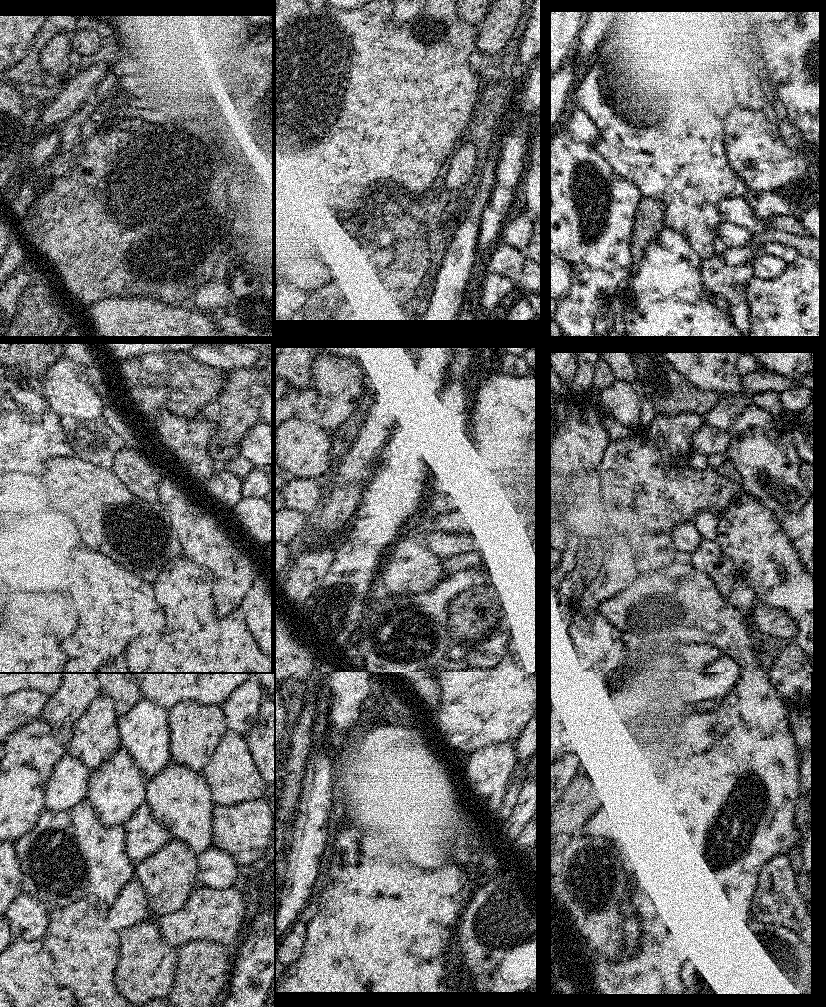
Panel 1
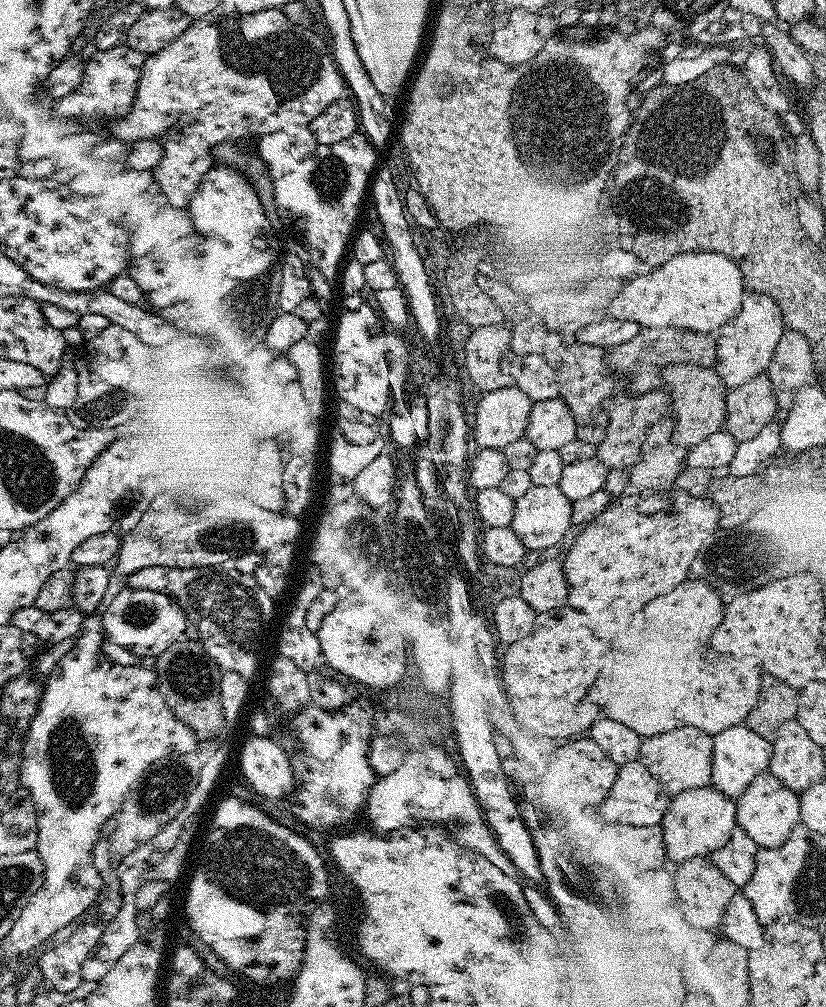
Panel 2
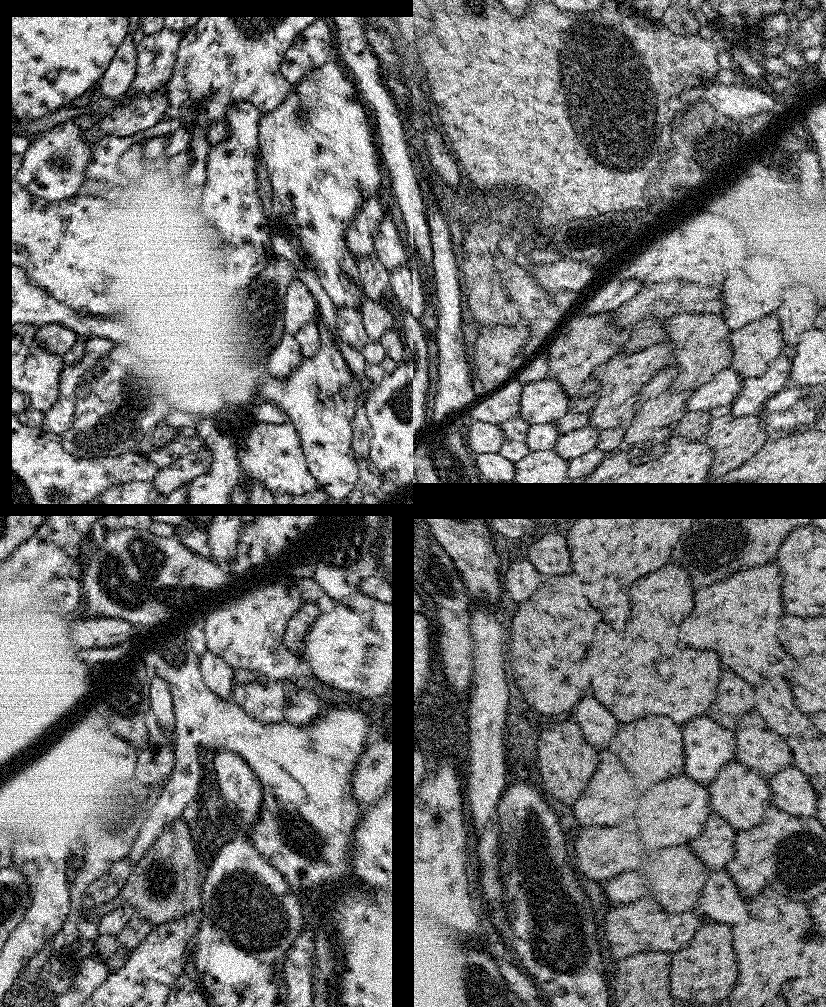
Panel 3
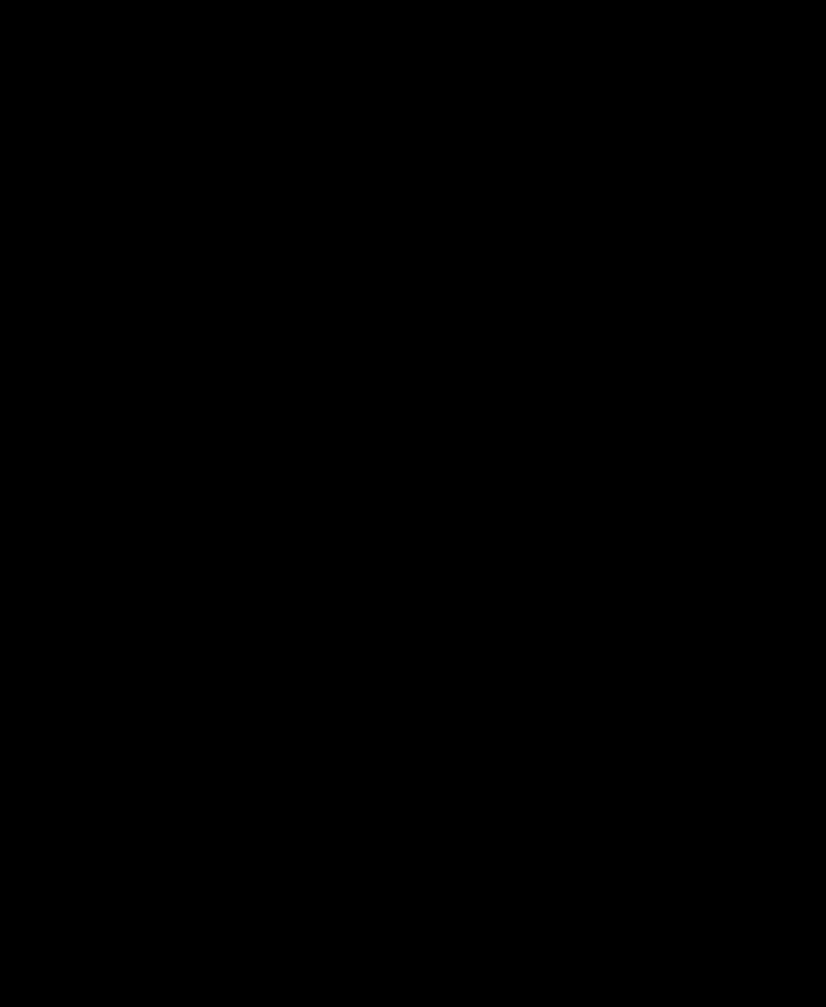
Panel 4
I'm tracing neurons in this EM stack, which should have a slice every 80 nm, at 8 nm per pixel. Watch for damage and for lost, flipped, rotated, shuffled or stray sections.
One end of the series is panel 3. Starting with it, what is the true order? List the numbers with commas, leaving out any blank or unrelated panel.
3, 2, 1

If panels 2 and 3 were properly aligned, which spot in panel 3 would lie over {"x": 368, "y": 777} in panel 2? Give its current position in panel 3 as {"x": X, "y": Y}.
{"x": 341, "y": 814}

